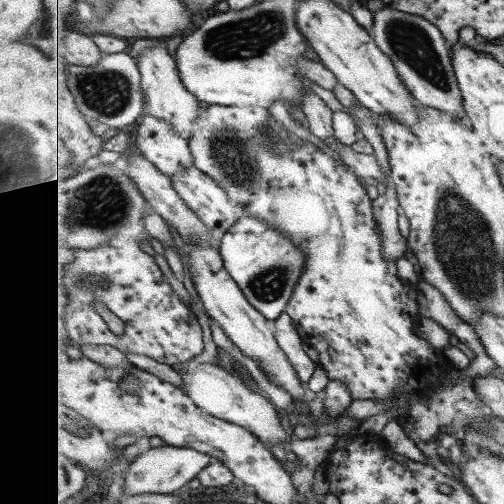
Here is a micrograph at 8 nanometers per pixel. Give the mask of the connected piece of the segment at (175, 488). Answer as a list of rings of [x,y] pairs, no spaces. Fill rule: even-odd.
[[[157,442],[153,448],[129,464],[130,467],[122,485],[125,486],[129,495],[143,493],[171,494],[171,492],[178,492],[181,488],[184,488],[183,486],[187,482],[191,482],[214,460],[215,458],[210,454],[199,452],[199,450]]]

